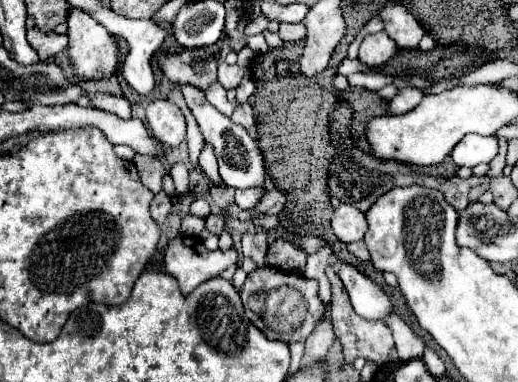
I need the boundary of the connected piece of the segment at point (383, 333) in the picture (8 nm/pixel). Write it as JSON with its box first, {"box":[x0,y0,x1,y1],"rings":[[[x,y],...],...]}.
{"box":[326,265,394,365],"rings":[[[332,265],[326,267],[326,277],[332,287],[332,303],[330,303],[330,317],[334,323],[334,333],[342,341],[344,347],[344,357],[348,363],[352,363],[356,357],[364,357],[370,361],[376,361],[378,365],[384,365],[390,361],[390,351],[394,349],[394,339],[392,339],[392,329],[382,323],[382,321],[368,321],[360,315],[354,313],[350,299],[346,297],[346,289],[342,289],[342,281],[338,281]]]}

